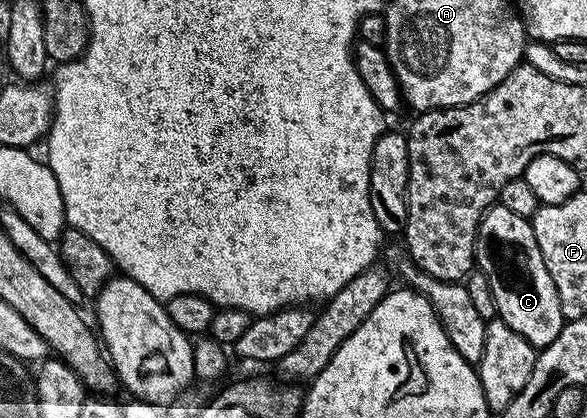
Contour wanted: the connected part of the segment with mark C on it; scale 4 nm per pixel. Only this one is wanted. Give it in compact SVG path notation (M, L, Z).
M498 205L490 207L479 222L475 262L478 270L489 277L489 289L493 289L493 301L497 301L499 310L498 318L537 349L553 345L565 320L557 297L557 285L553 285L553 277L549 277L549 269L545 269L545 257L541 257L541 245L537 245L531 220L517 217L517 213Z

